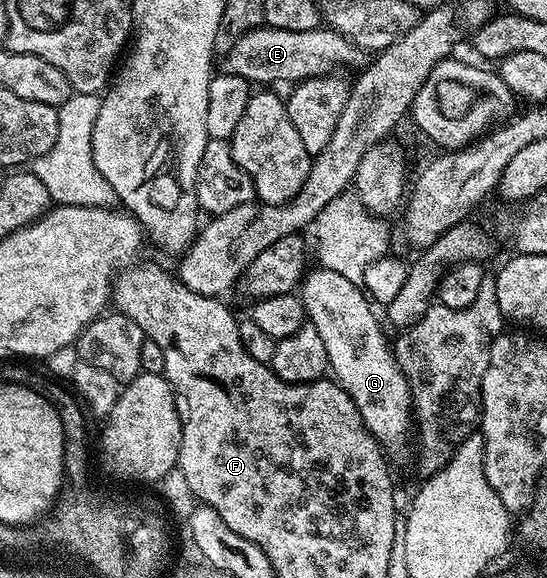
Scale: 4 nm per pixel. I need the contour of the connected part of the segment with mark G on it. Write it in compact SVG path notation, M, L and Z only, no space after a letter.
M317 266L315 270L305 274L298 294L304 302L307 322L318 329L322 345L326 345L331 374L354 401L365 429L376 442L396 443L407 431L413 430L414 408L412 390L396 360L390 339L384 336L372 312L373 304L357 284L328 268Z

